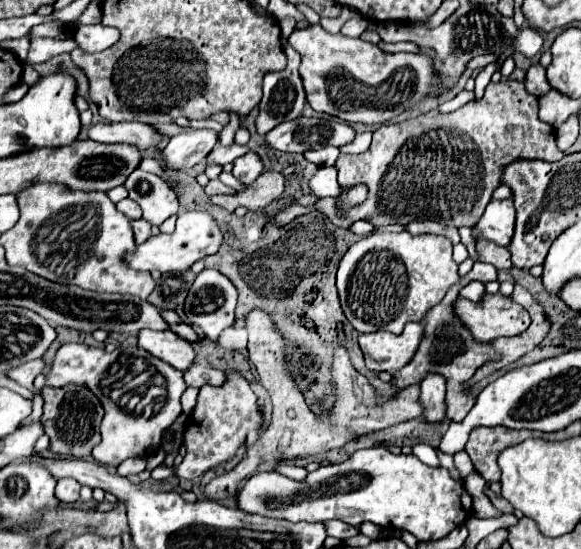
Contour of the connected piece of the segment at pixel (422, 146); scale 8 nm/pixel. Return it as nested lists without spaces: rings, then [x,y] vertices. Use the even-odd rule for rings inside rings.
[[[503,79],[499,83],[489,83],[483,99],[471,101],[457,109],[455,113],[441,113],[437,109],[429,111],[411,121],[403,121],[397,125],[383,125],[373,133],[371,147],[361,155],[339,155],[335,161],[339,173],[339,185],[343,189],[355,185],[367,185],[367,199],[351,207],[343,221],[347,225],[357,219],[369,221],[373,227],[383,225],[407,225],[411,221],[439,221],[443,225],[453,227],[475,227],[475,221],[483,215],[487,203],[491,201],[493,191],[501,185],[503,169],[519,159],[541,159],[541,161],[559,161],[563,153],[555,145],[555,131],[551,125],[541,123],[537,117],[539,103],[535,95],[525,91],[521,81]]]

